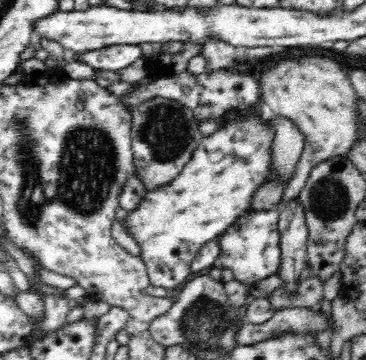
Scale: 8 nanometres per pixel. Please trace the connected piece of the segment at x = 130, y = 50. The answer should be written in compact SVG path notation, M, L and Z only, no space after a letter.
M110 45L96 51L76 55L76 60L99 71L119 71L141 57L139 45Z

